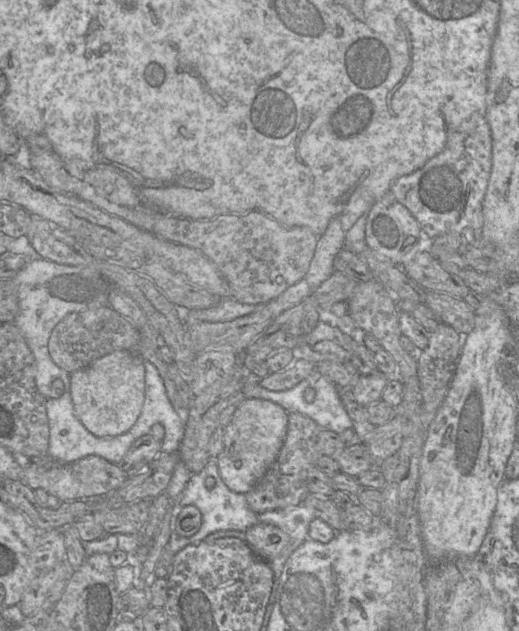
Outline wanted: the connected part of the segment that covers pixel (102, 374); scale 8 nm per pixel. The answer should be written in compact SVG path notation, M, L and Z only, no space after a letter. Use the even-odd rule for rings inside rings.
M117 350L70 373L74 411L86 429L97 437L127 432L137 421L145 399L144 359L138 352Z

